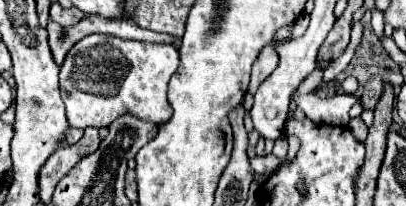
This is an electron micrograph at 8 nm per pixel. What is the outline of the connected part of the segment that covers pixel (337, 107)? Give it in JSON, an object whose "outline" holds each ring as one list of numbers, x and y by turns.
{"outline":[[293,94,293,98,297,100,297,106,307,114,309,120,313,120,315,124,333,124,333,126,345,126,345,116,349,114,351,106,359,102,359,96,355,94,335,94,331,98,319,98,317,94,305,94,305,96]]}

